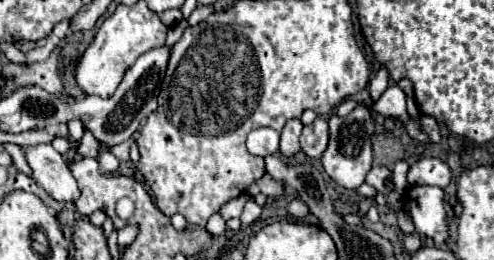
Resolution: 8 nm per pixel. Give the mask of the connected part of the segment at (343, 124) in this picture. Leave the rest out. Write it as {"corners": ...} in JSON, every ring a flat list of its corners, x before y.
{"corners":[[356,105,346,117,338,117,338,115,330,115,328,119,330,123,330,143,322,155,322,165,324,171,342,187,346,189,358,189,364,179,366,173,372,167,372,143,370,137,374,133,374,119,370,115,370,109,366,105]]}

